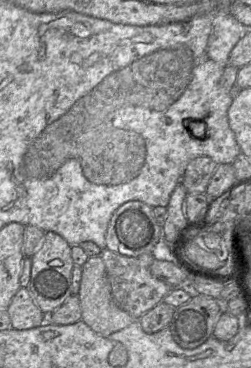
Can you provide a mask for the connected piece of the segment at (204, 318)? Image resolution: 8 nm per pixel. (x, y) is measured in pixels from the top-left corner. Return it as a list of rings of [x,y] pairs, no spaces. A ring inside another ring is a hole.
[[[193,294],[188,302],[175,309],[167,328],[180,347],[195,349],[213,336],[215,324],[223,312],[221,300]]]

